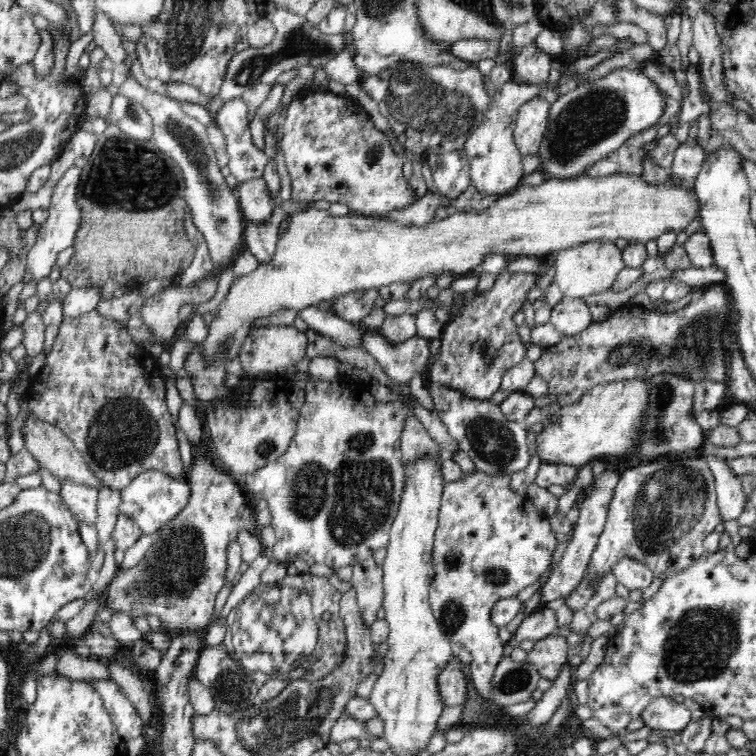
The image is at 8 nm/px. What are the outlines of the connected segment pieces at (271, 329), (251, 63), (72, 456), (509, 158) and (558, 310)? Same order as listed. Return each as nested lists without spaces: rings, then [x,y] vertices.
[[[270,325],[260,327],[250,331],[250,334],[244,339],[239,352],[239,361],[241,367],[255,377],[280,377],[284,370],[293,367],[306,356],[306,345],[308,344],[308,335],[304,331],[296,329],[292,325]]]
[[[269,1],[266,3],[265,9],[265,17],[276,28],[276,36],[268,46],[248,47],[246,50],[234,54],[234,57],[230,59],[228,70],[226,70],[226,80],[222,82],[218,95],[223,101],[242,97],[247,88],[252,88],[256,84],[273,86],[280,74],[293,68],[300,69],[306,65],[312,66],[314,69],[324,68],[330,60],[345,50],[345,34],[323,34],[317,26],[310,24],[303,14],[295,14]]]
[[[28,412],[28,418],[24,420],[24,428],[20,431],[24,435],[24,448],[28,449],[41,466],[49,470],[50,474],[57,478],[60,483],[63,480],[70,480],[72,483],[81,483],[84,486],[94,487],[96,491],[101,490],[103,486],[101,480],[90,470],[74,442],[58,427],[44,422],[40,418],[33,418],[32,414]]]
[[[546,82],[542,85],[528,85],[512,83],[504,84],[504,88],[494,96],[494,108],[486,112],[486,120],[482,126],[471,132],[467,142],[463,147],[464,155],[469,163],[471,185],[482,194],[495,194],[500,197],[510,194],[517,186],[522,184],[521,153],[514,143],[513,126],[518,109],[522,104],[528,102],[531,98],[538,97],[545,91],[558,88],[557,82]]]
[[[564,297],[551,310],[549,321],[566,337],[582,332],[593,324],[589,306],[582,299]]]

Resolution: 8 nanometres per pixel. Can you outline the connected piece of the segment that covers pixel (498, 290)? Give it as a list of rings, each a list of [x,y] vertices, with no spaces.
[[[504,271],[496,277],[496,282],[489,292],[478,294],[471,302],[463,305],[463,311],[453,321],[446,322],[441,333],[441,351],[435,362],[430,366],[426,377],[438,384],[448,385],[462,396],[490,400],[492,394],[501,387],[504,373],[512,366],[520,364],[526,358],[527,344],[524,344],[518,335],[518,326],[514,321],[514,314],[521,310],[526,302],[526,295],[539,281],[537,273]]]

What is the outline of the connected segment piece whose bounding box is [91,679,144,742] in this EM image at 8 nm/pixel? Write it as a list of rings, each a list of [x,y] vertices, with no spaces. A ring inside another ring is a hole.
[[[114,679],[91,680],[109,712],[117,733],[125,742],[143,736],[144,724],[134,705],[124,696]]]

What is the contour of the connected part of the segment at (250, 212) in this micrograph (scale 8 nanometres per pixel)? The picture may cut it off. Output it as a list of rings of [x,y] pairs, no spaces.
[[[262,177],[239,183],[237,189],[239,205],[244,218],[254,224],[268,222],[276,207],[276,202],[270,196]]]

